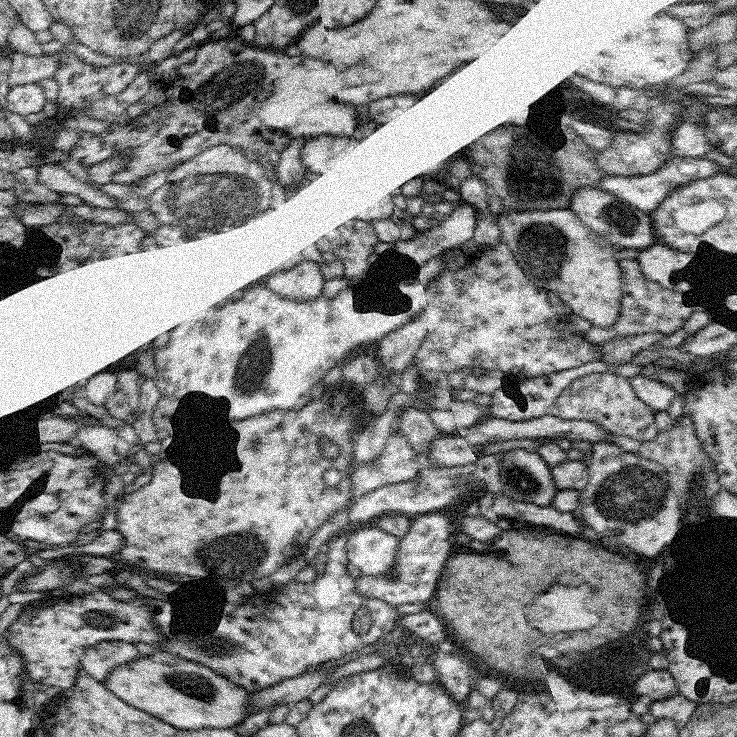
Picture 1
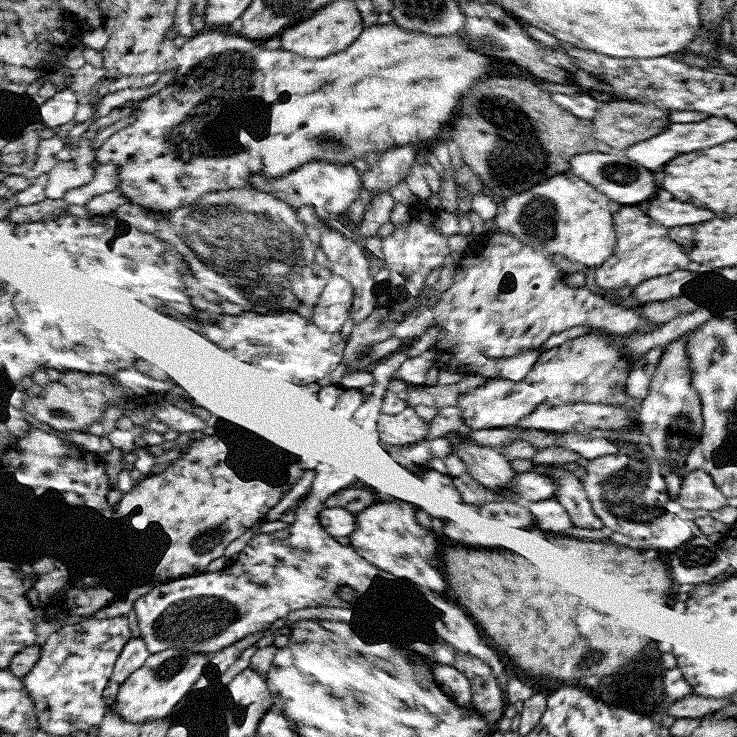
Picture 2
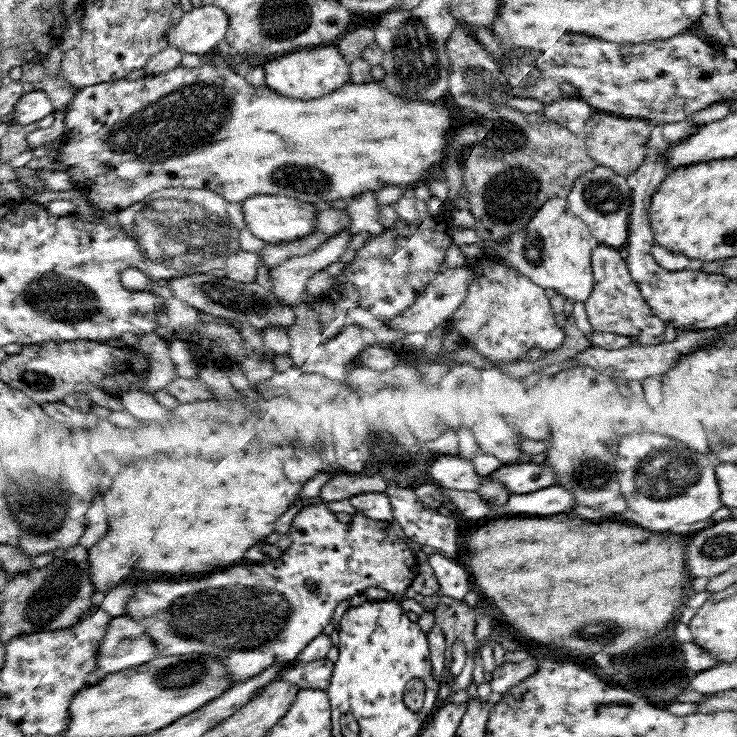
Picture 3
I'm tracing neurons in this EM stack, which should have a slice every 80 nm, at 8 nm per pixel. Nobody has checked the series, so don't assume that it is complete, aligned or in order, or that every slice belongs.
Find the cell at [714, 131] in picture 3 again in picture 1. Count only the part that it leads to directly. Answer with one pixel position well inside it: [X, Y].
[647, 192]

